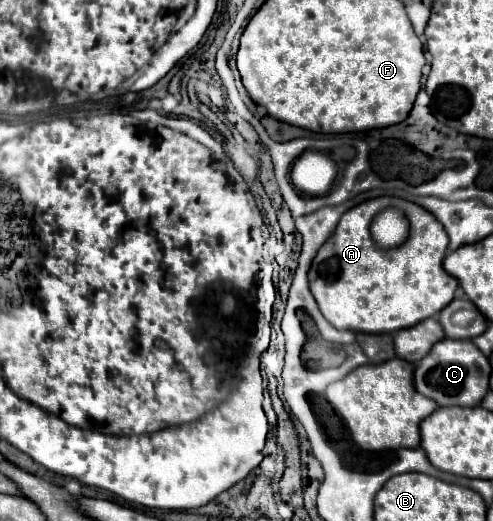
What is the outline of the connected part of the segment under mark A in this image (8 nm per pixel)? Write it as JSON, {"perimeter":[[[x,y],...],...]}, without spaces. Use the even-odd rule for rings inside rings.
{"perimeter":[[[376,197],[348,209],[334,235],[320,247],[312,261],[310,291],[322,315],[336,329],[362,333],[390,333],[412,327],[440,313],[454,297],[458,281],[442,267],[448,249],[448,235],[440,221],[424,207],[400,197]],[[384,207],[398,207],[408,215],[408,241],[390,251],[378,249],[368,233],[368,223]]]}

